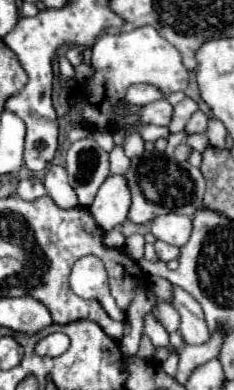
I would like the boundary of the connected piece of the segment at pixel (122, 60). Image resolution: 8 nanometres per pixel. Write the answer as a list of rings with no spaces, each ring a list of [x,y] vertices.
[[[141,26],[131,32],[121,34],[103,34],[97,38],[93,46],[93,78],[87,82],[89,92],[81,92],[75,96],[71,106],[71,122],[83,124],[93,130],[97,128],[113,128],[114,113],[120,109],[125,115],[125,123],[129,126],[139,124],[138,106],[123,100],[125,90],[131,84],[151,84],[165,94],[187,90],[189,72],[181,64],[181,54],[171,46],[153,26]]]

